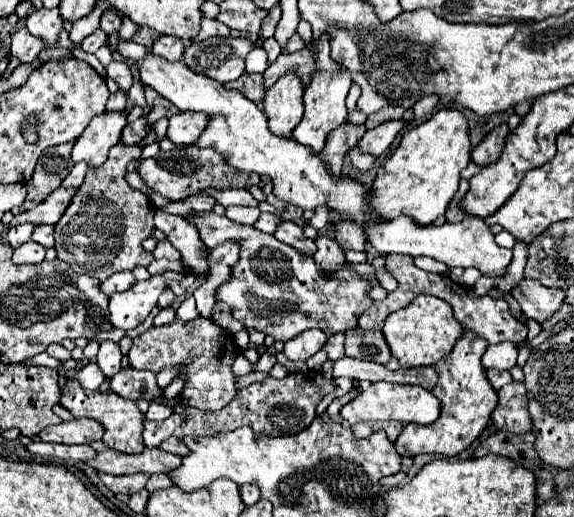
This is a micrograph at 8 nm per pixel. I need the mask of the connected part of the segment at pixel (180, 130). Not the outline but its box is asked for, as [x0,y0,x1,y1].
[167,111,209,145]

